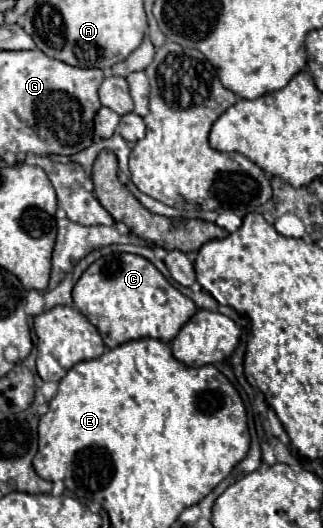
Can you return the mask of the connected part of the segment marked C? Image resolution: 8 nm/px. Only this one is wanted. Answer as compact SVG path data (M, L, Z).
M111 254L95 260L73 288L77 310L99 330L109 348L137 338L171 342L181 326L197 312L191 298L173 288L165 276L143 256Z

